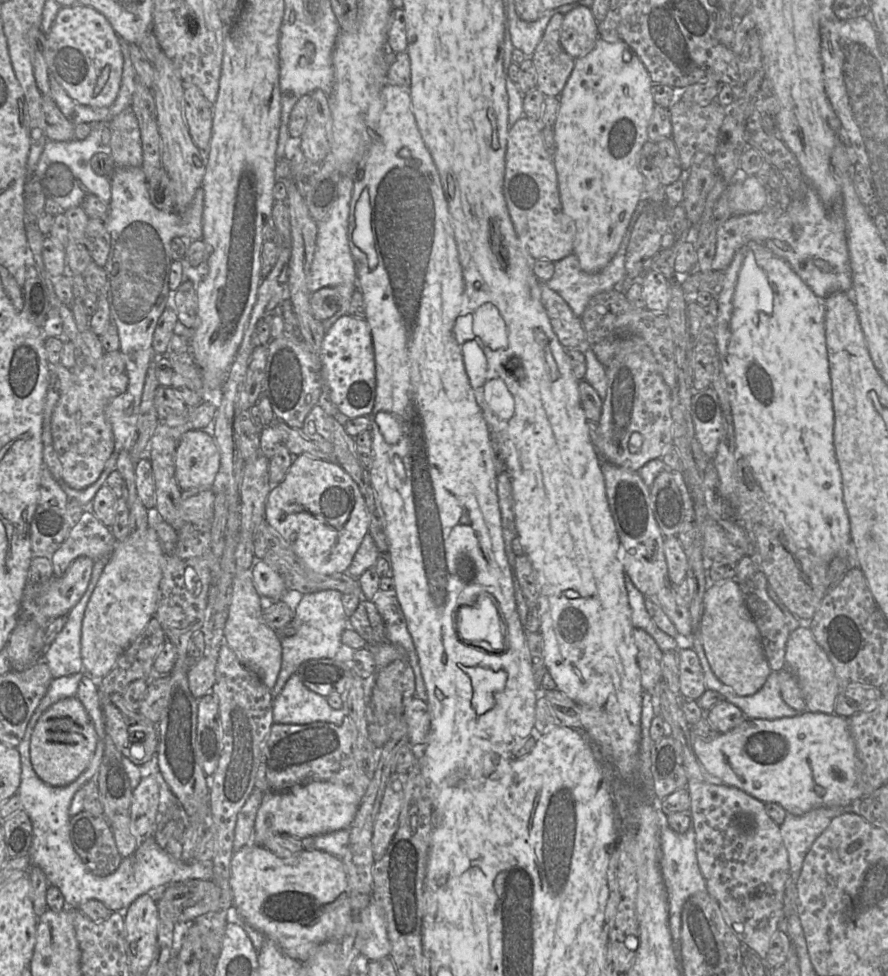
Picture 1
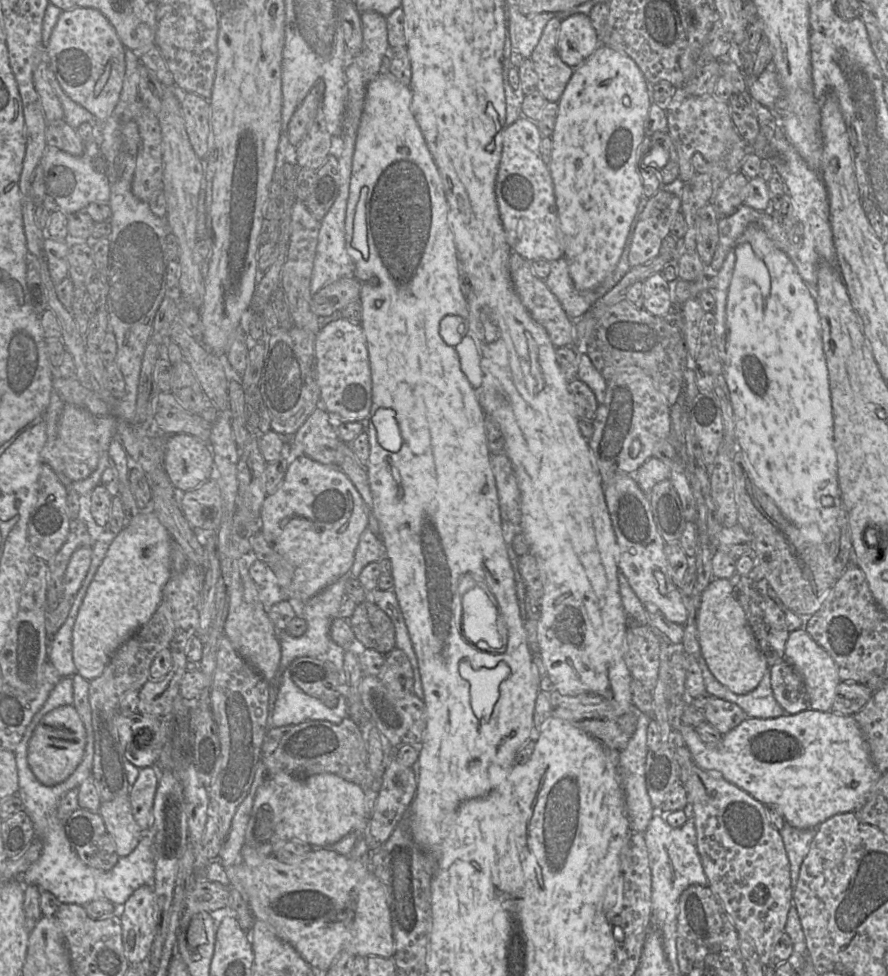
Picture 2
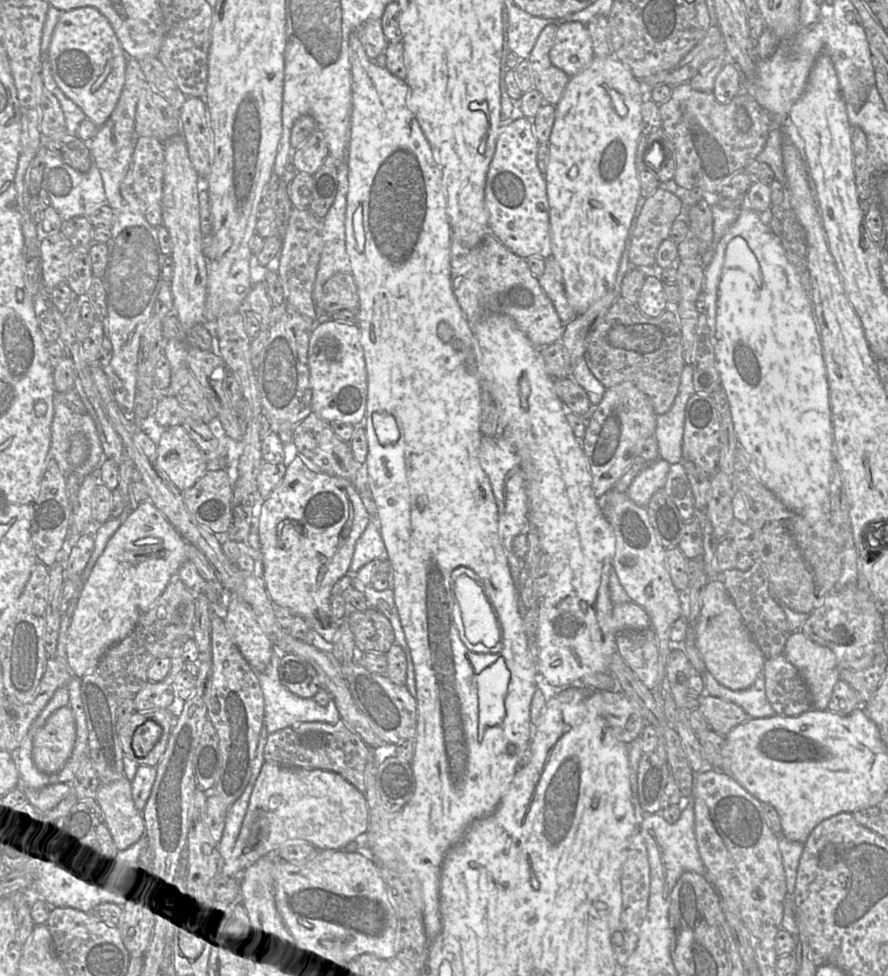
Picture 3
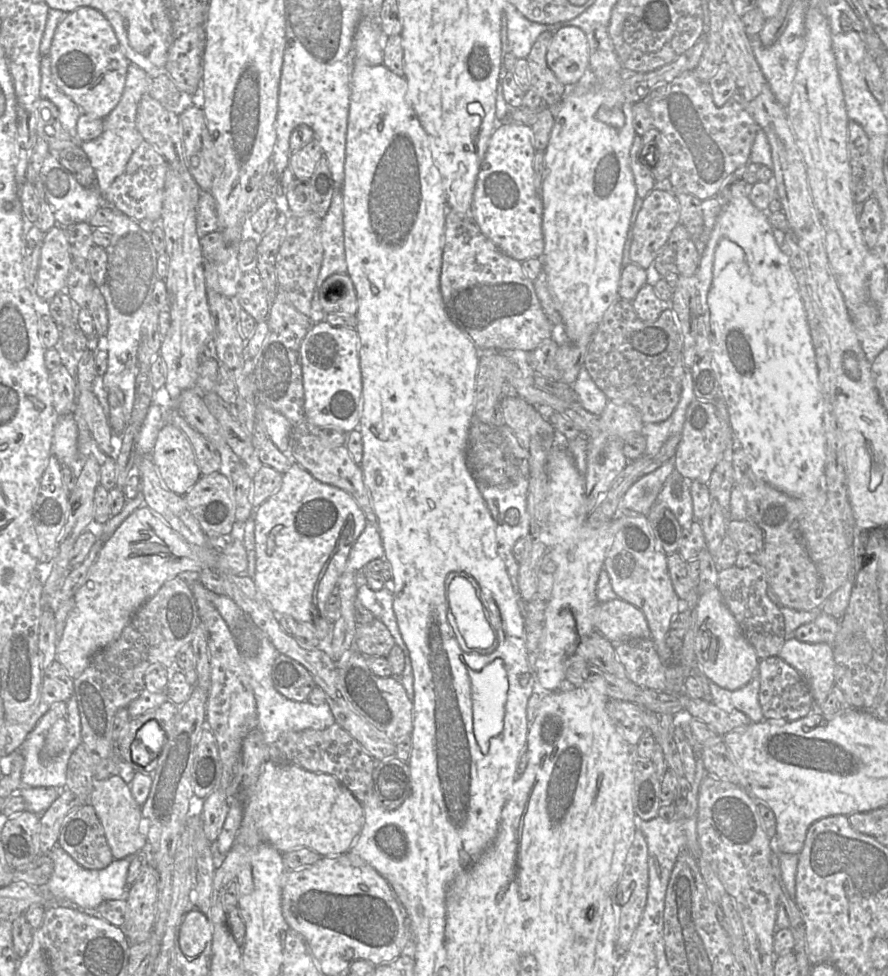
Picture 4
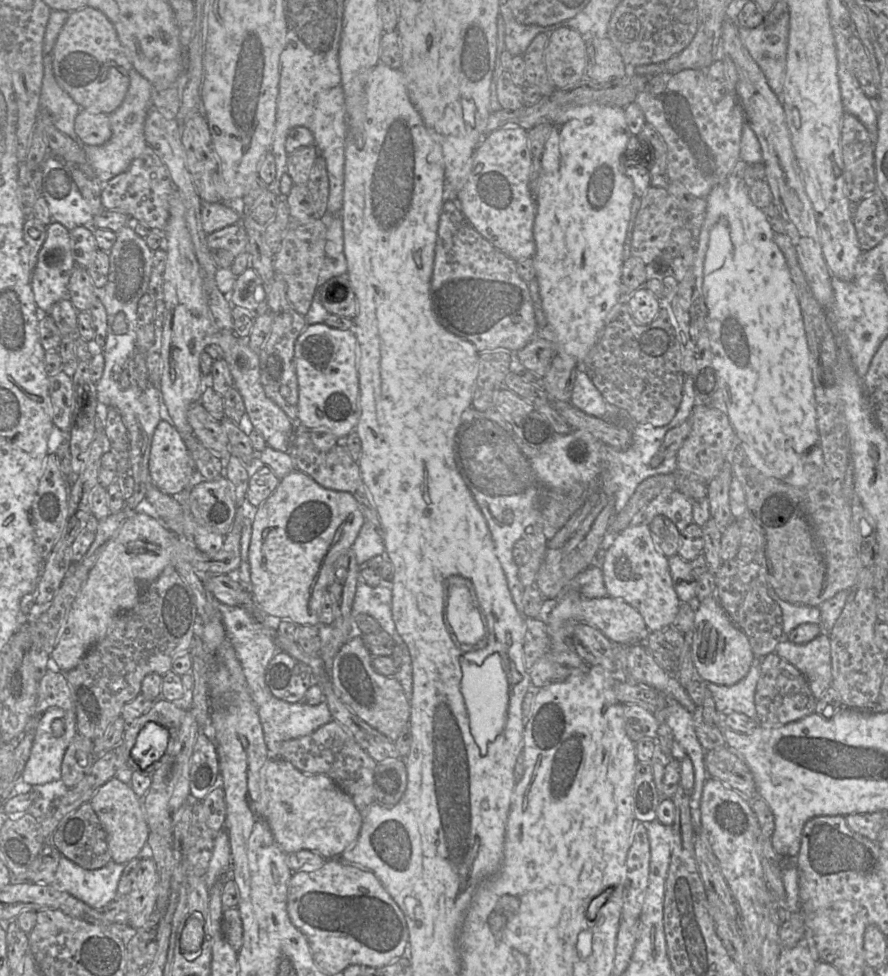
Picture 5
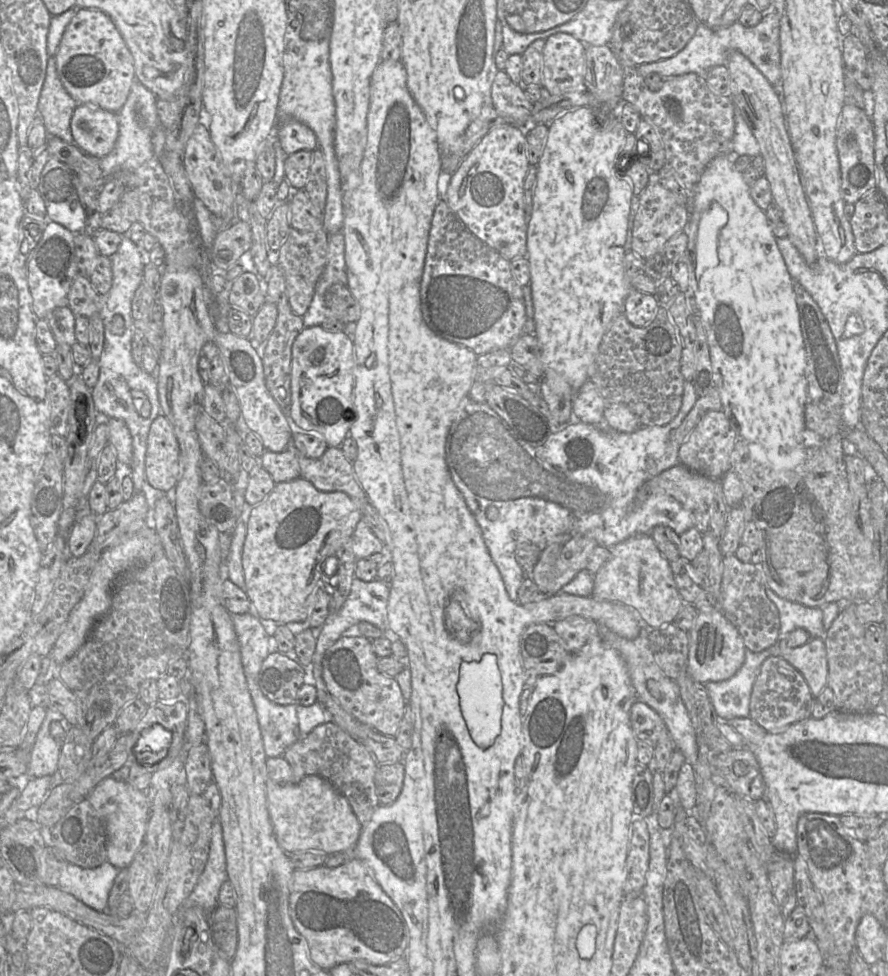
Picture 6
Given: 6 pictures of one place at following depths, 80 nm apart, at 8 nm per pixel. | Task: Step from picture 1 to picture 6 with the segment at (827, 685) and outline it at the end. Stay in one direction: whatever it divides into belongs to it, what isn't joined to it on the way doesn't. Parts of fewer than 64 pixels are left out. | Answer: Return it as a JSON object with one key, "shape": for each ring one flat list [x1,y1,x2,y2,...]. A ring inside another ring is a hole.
{"shape":[[811,638,800,647,779,650,778,656,791,664,806,680,817,697,827,686,828,663,824,638]]}

